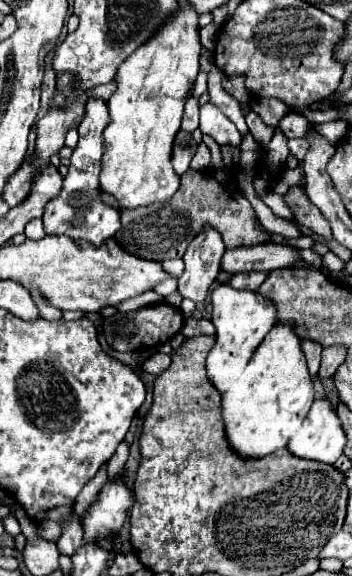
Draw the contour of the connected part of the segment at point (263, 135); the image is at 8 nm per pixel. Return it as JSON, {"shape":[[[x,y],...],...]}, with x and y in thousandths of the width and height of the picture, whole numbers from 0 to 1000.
{"shape":[[[719,191],[696,201],[696,212],[702,212],[702,219],[707,219],[707,229],[713,229],[719,240],[730,243],[730,250],[759,253],[764,243],[770,243],[770,236],[776,236],[776,222],[759,219],[759,215],[747,215],[747,208],[736,205],[736,198],[719,194]]]}

